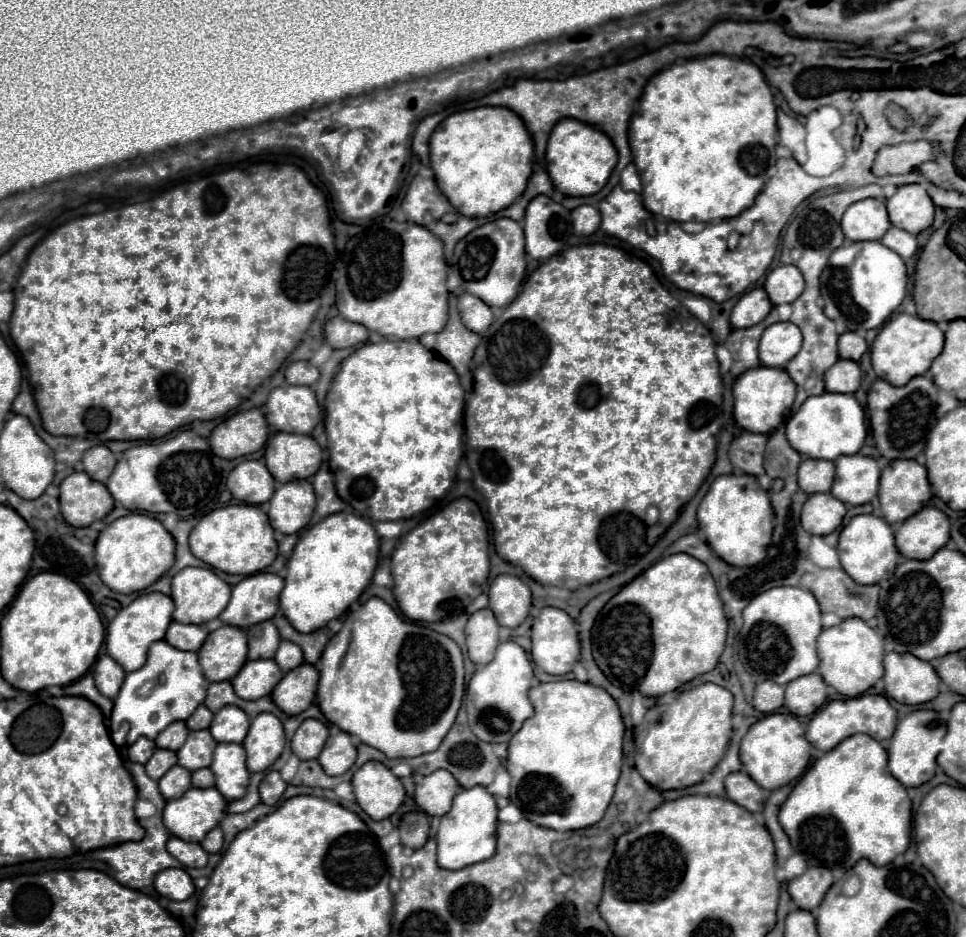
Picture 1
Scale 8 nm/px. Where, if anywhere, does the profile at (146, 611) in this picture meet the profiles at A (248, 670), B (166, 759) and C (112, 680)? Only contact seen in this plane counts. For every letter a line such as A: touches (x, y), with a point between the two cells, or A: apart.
A: apart
B: apart
C: touches (117, 662)

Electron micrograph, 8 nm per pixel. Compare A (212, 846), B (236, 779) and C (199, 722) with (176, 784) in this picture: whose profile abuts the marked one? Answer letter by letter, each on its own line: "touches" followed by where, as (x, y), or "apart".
A: apart
B: apart
C: apart

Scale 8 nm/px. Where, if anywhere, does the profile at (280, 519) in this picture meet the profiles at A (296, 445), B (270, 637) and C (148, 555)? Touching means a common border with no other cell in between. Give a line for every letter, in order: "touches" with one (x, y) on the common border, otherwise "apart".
A: touches (294, 479)
B: apart
C: apart

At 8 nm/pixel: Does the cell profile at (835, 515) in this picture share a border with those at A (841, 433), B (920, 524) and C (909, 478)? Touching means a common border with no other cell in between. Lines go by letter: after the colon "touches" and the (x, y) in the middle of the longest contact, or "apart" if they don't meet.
A: apart
B: apart
C: apart

